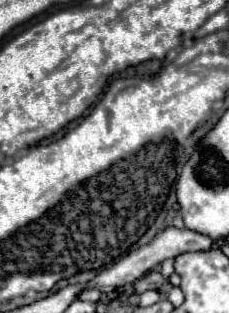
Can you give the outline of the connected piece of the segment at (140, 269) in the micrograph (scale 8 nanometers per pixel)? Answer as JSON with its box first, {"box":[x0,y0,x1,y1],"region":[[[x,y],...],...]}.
{"box":[87,227,213,289],"region":[[[167,227],[163,229],[161,233],[157,233],[157,237],[137,249],[137,251],[131,251],[129,255],[125,255],[121,261],[117,261],[115,265],[111,265],[109,269],[101,271],[93,281],[87,283],[89,285],[99,285],[99,287],[113,287],[113,289],[119,289],[123,285],[129,285],[129,283],[135,283],[137,279],[141,279],[145,273],[149,273],[151,269],[157,269],[165,259],[171,259],[175,257],[177,253],[185,253],[185,251],[203,251],[203,249],[209,249],[213,245],[213,239],[203,235],[203,233],[197,233],[197,231],[191,231],[191,229],[177,229],[177,227]]]}

